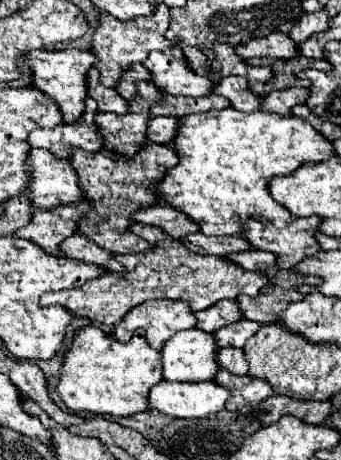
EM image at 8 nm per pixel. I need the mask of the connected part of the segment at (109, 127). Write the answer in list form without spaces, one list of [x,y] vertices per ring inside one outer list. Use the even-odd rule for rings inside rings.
[[[150,81],[140,83],[140,99],[132,99],[132,111],[128,115],[98,113],[96,125],[100,125],[106,135],[106,149],[118,155],[134,157],[146,143],[148,121],[152,119],[150,109],[162,101],[164,93]]]

